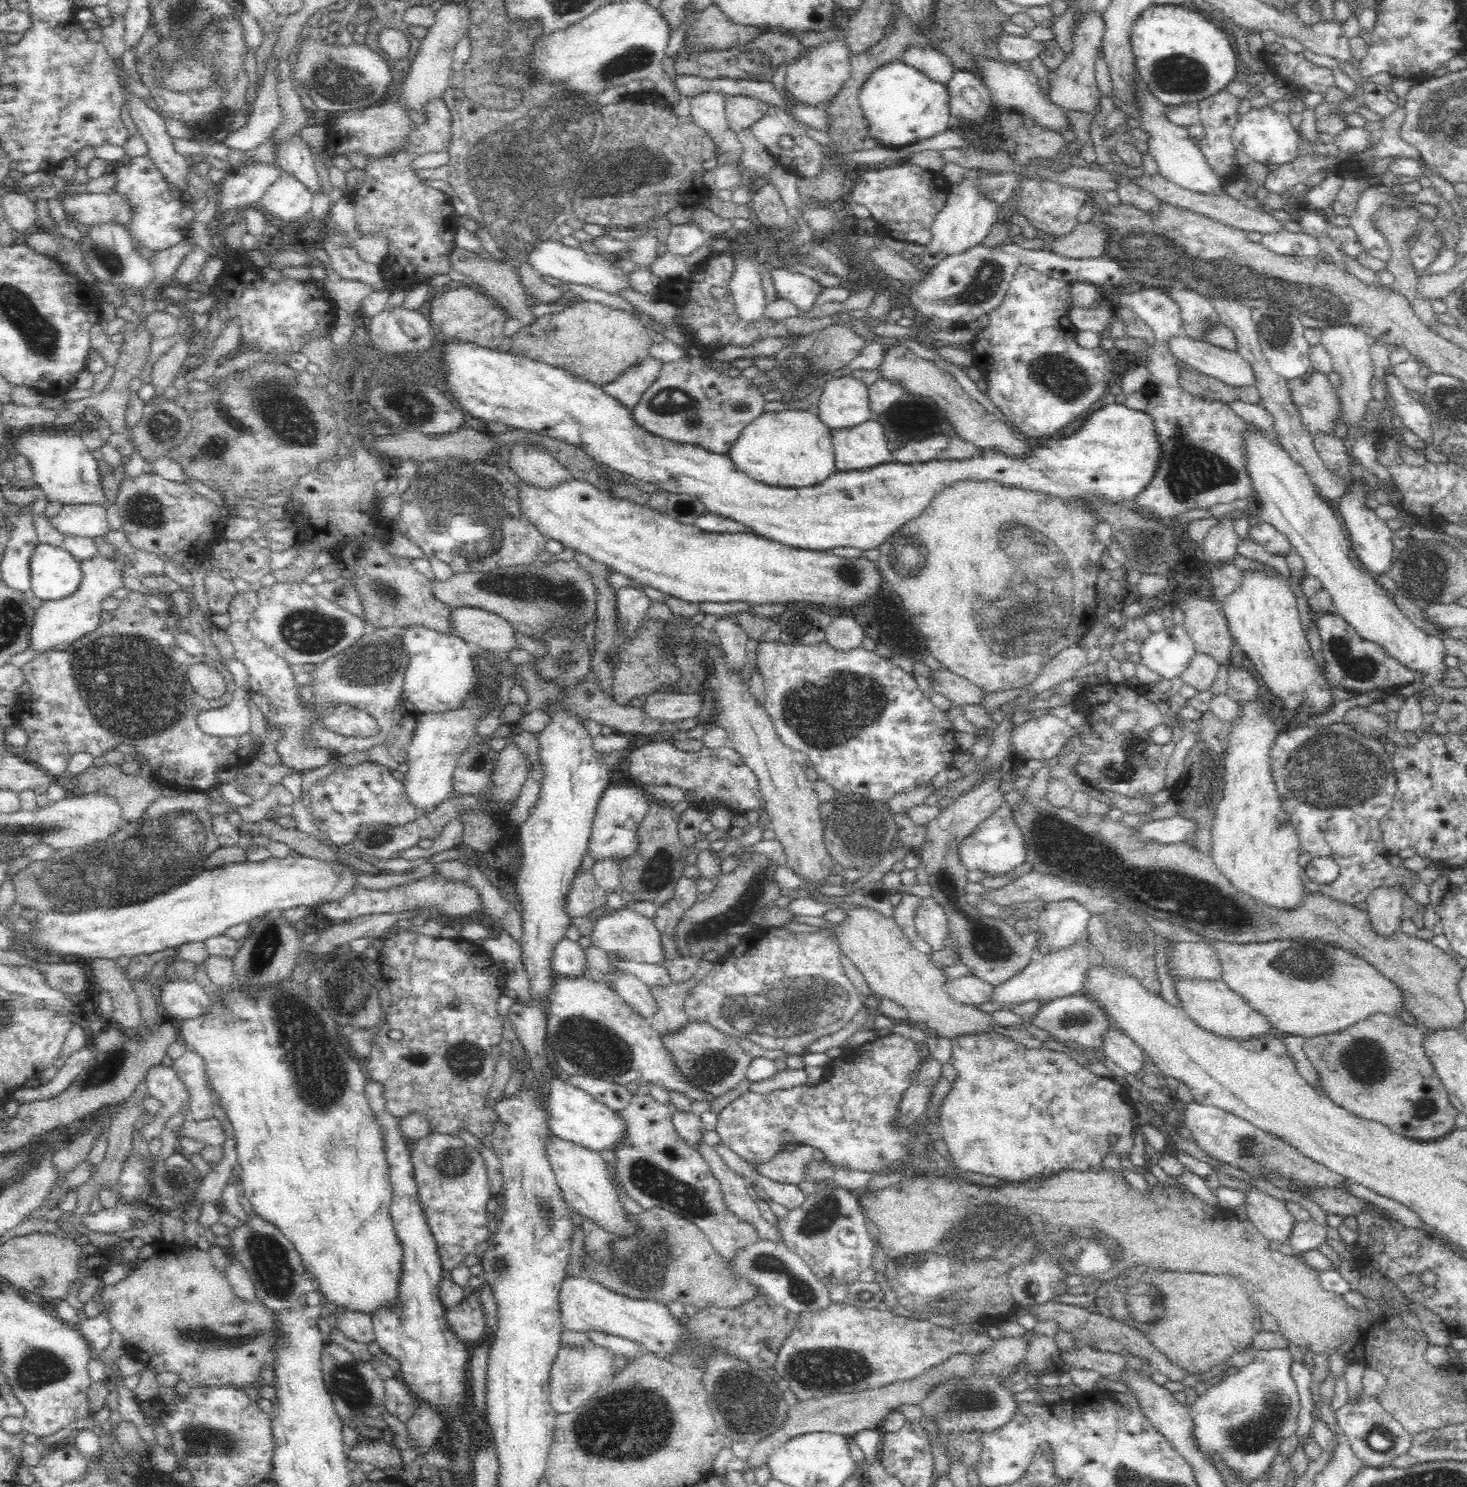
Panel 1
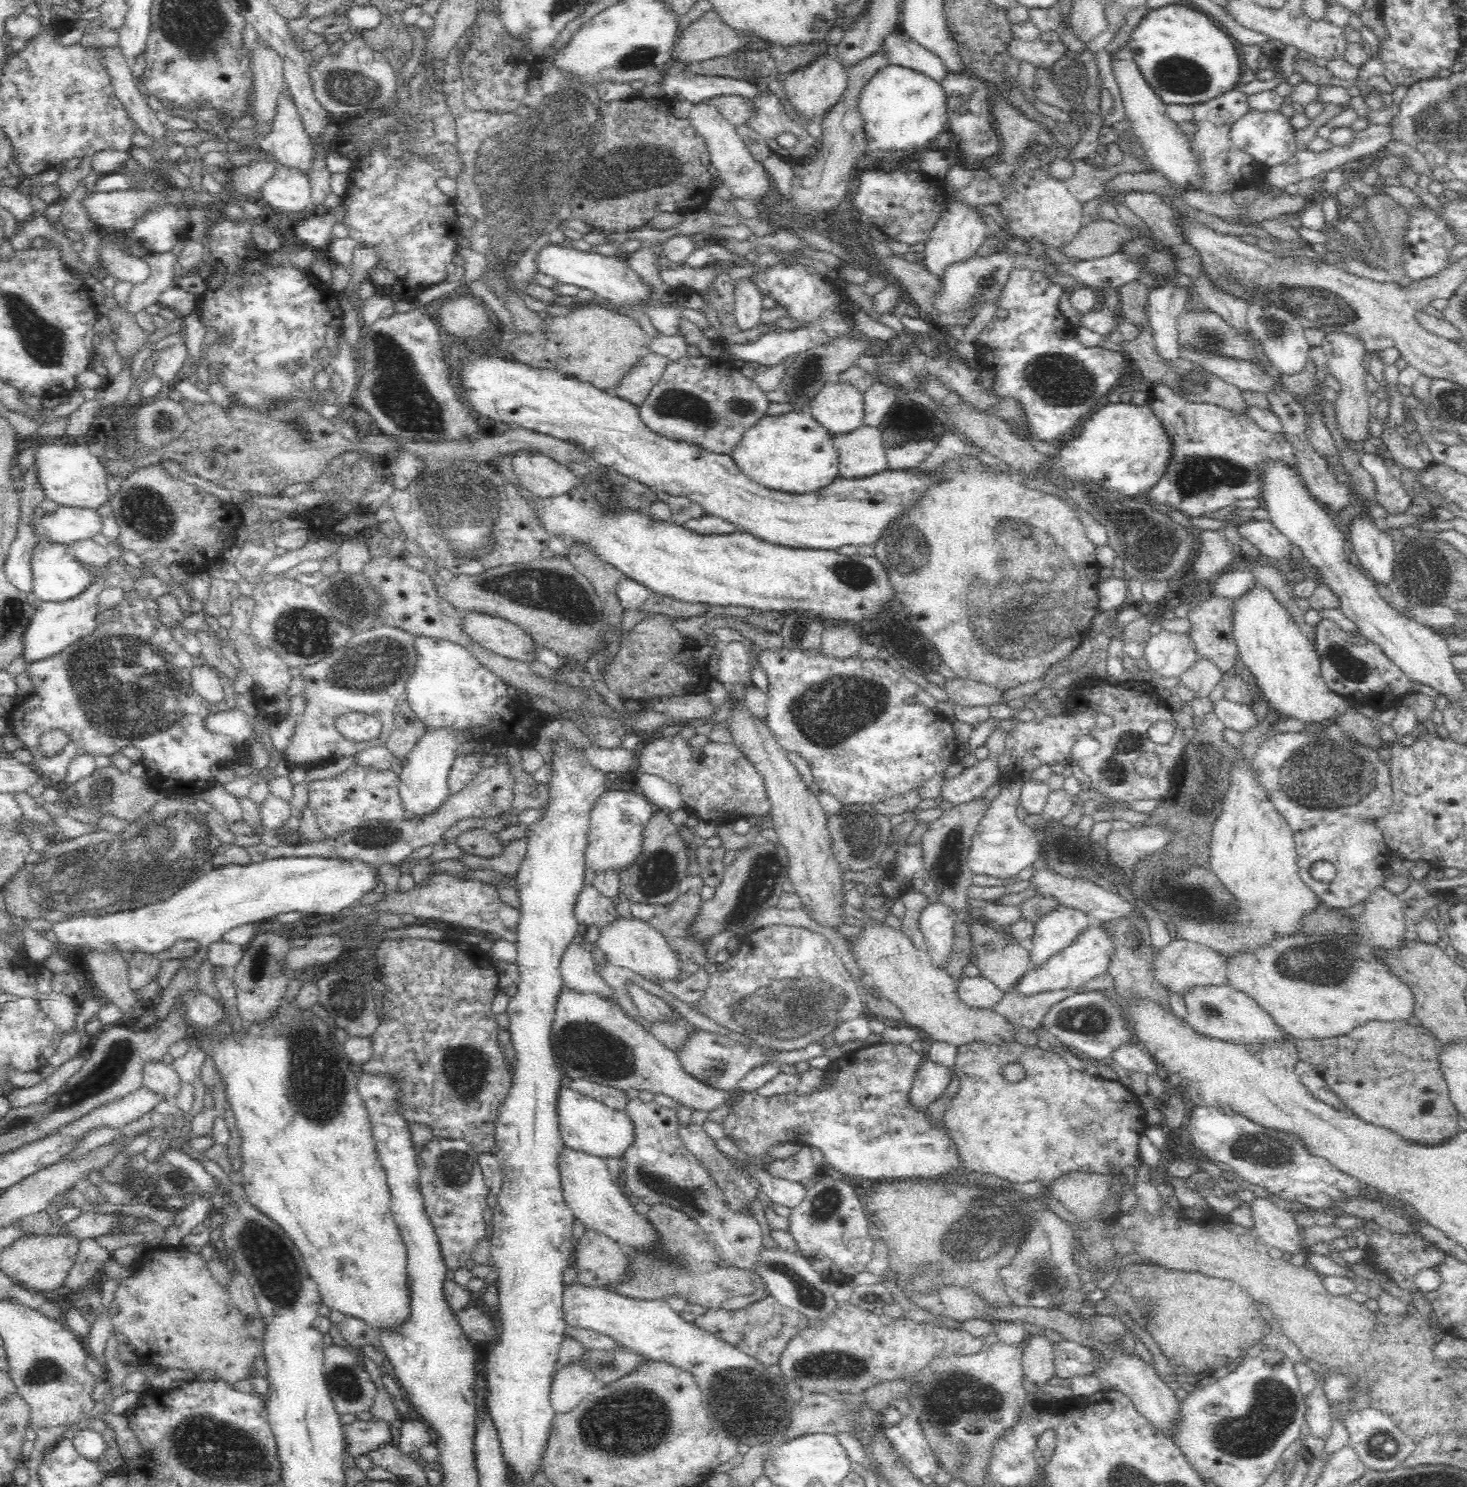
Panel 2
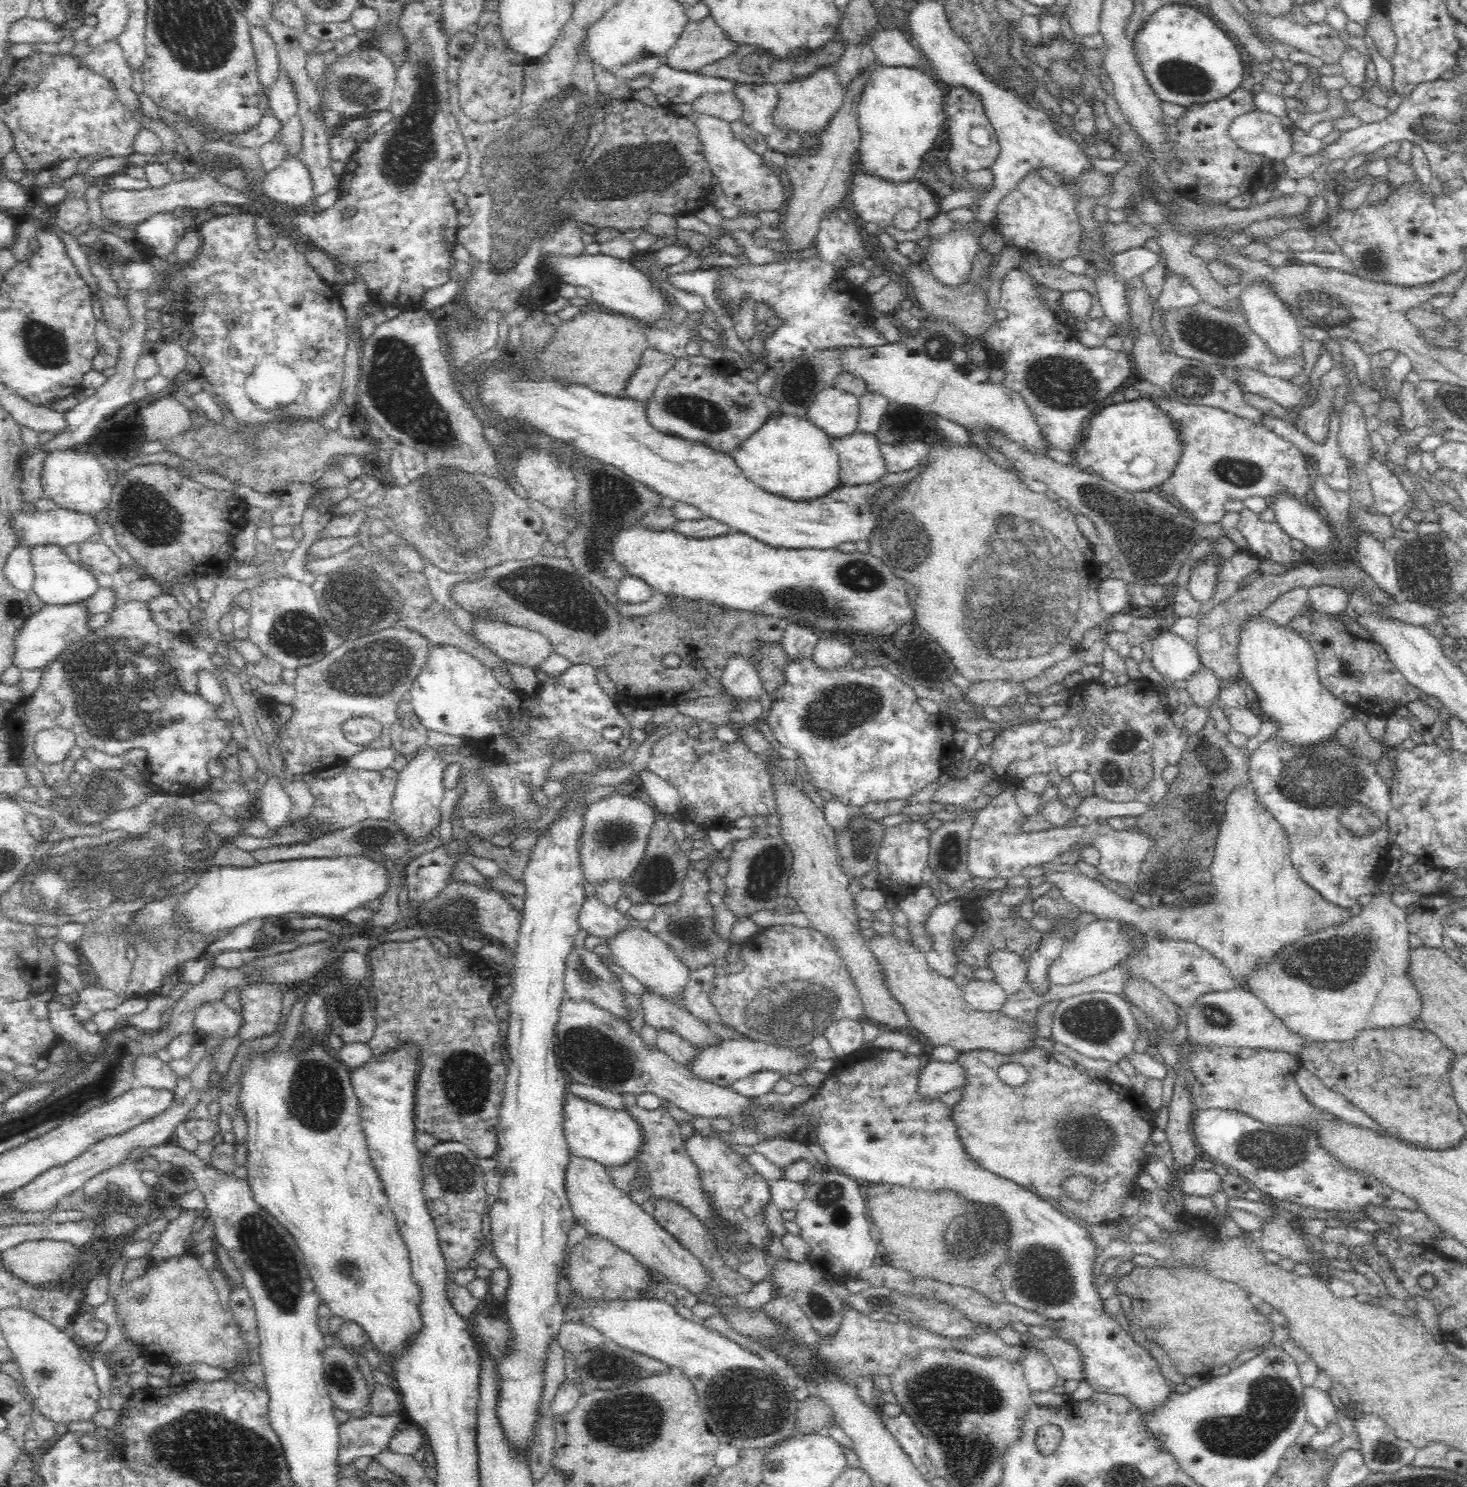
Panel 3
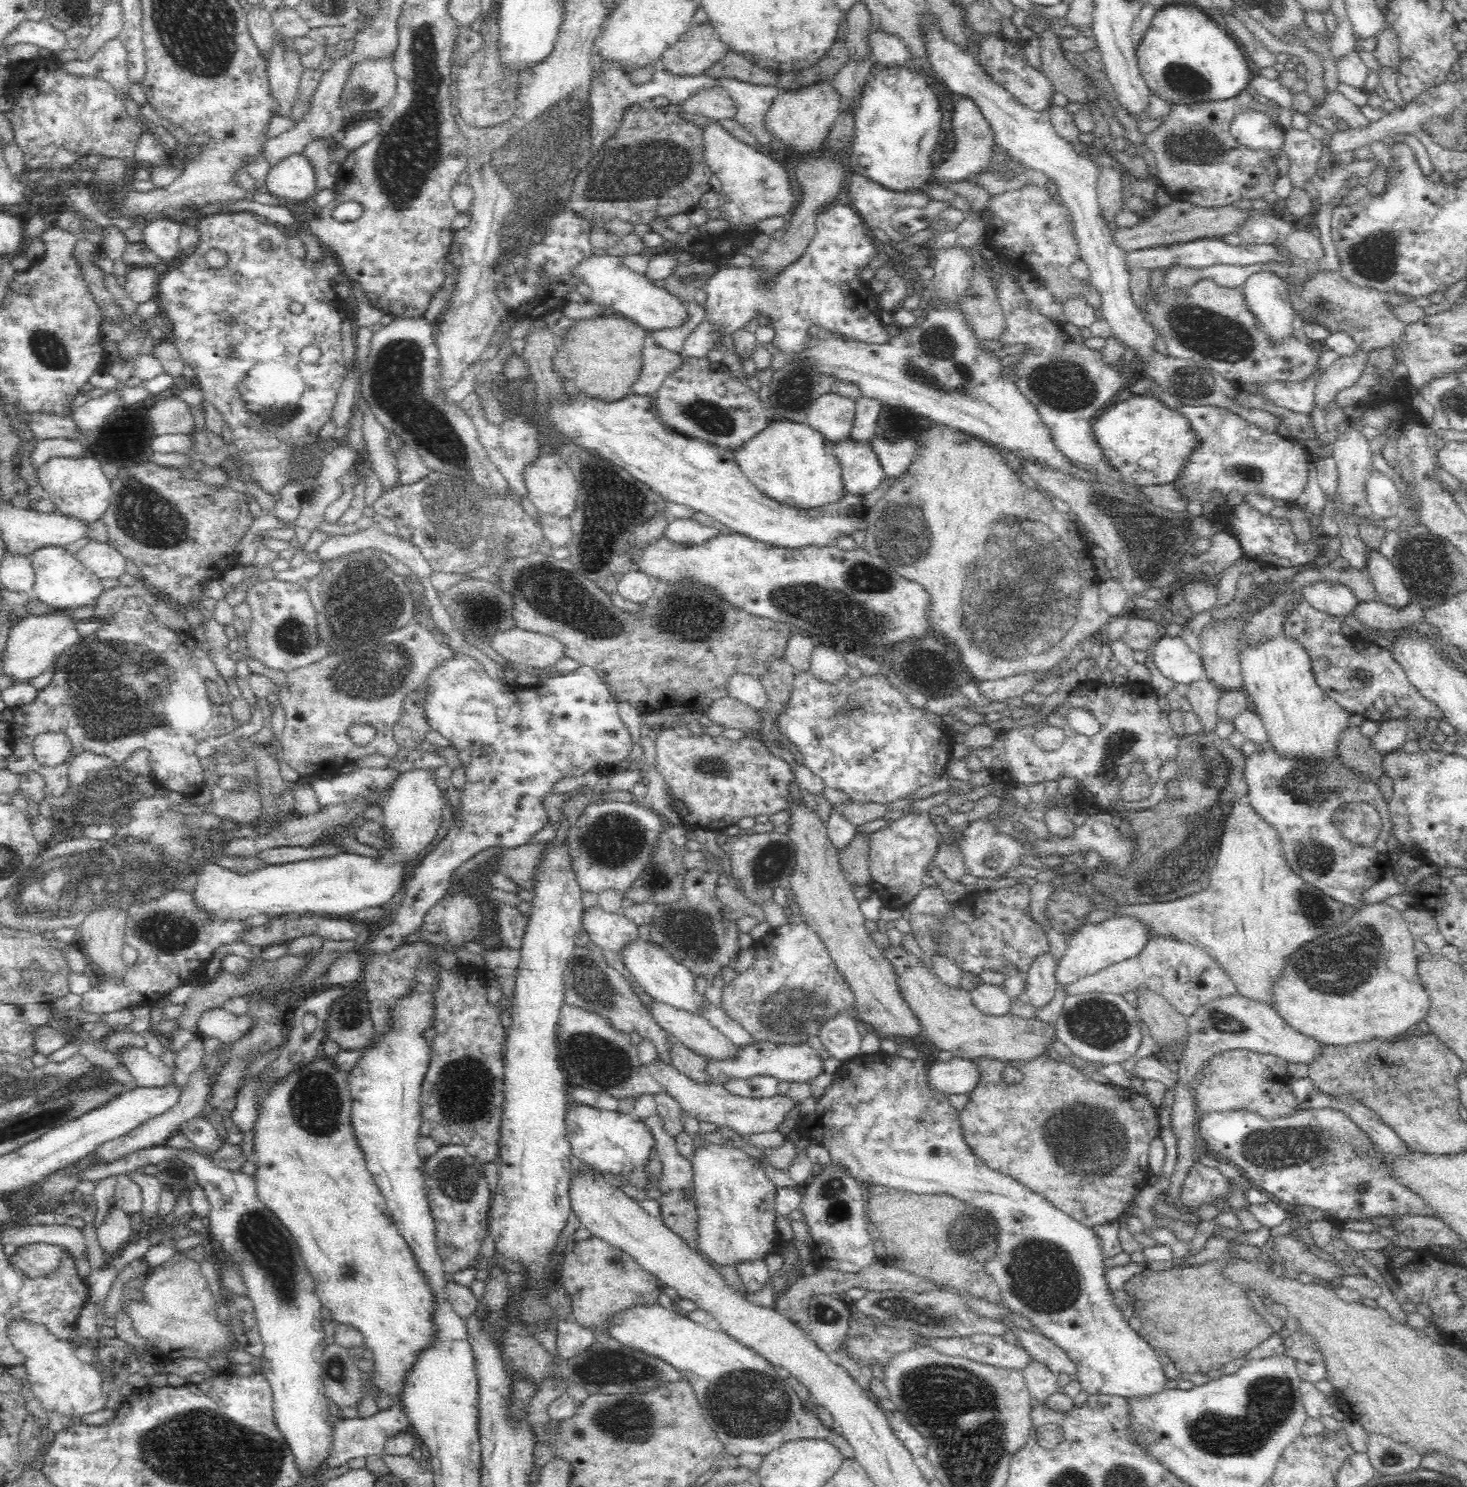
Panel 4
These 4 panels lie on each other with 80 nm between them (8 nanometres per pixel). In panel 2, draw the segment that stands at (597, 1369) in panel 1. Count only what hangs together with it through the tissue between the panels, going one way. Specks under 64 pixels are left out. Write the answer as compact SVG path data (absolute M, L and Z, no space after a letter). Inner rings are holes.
M582 1360L555 1370L557 1376L552 1380L550 1403L554 1412L562 1414L578 1406L591 1390L592 1374L582 1369Z

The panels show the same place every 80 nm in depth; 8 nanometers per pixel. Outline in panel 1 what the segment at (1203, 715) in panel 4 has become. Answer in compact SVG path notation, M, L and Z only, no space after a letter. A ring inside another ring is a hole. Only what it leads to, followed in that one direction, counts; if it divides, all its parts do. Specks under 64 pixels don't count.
M1197 653L1180 676L1183 684L1195 688L1197 692L1204 692L1216 680L1218 668L1220 665L1212 657Z

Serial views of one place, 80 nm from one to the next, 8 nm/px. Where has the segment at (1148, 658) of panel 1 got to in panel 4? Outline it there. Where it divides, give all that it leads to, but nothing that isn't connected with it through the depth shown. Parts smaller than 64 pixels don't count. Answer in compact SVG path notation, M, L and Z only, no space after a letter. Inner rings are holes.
M1164 635L1152 647L1158 670L1174 683L1192 684L1204 679L1206 672L1201 656L1189 648L1180 636Z

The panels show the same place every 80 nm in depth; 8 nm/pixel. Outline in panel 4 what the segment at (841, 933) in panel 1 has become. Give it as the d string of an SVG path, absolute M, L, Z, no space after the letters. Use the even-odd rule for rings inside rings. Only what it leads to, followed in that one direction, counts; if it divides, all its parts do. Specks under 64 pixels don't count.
M892 944L884 949L884 955L897 969L902 996L918 1015L929 1042L939 1050L949 1052L953 1058L990 1058L1014 1065L1034 1062L1046 1054L1054 1055L1052 1046L1057 1039L1056 1023L1042 1022L1036 1016L1021 1018L1011 1013L988 1016L974 1005L970 992L942 985L933 970L926 968L918 956Z

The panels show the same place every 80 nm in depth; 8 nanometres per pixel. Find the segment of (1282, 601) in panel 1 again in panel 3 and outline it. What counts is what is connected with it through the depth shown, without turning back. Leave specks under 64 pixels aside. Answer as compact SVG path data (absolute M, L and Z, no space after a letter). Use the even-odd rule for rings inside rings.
M1252 616L1242 632L1240 632L1240 645L1237 659L1244 680L1256 692L1258 706L1266 714L1270 722L1278 726L1273 738L1279 743L1289 744L1290 747L1310 748L1330 742L1335 738L1335 732L1348 720L1354 717L1354 709L1344 704L1339 698L1332 696L1321 685L1316 672L1316 657L1306 640L1300 638L1287 626L1273 626L1271 622L1263 622L1258 616Z

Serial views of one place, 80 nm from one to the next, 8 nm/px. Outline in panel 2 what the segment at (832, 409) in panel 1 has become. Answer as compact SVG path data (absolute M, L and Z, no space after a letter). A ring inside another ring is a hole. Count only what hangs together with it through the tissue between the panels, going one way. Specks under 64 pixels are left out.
M829 383L807 410L831 436L846 435L864 425L864 398L850 385Z

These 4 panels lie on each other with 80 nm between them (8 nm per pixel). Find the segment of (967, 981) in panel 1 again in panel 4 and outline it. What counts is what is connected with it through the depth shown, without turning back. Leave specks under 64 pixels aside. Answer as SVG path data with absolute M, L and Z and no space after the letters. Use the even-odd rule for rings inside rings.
M981 983L974 990L970 990L970 995L978 1010L988 1016L1004 1016L1010 1013L1013 1005L1013 999L1006 994L1003 987L992 984Z

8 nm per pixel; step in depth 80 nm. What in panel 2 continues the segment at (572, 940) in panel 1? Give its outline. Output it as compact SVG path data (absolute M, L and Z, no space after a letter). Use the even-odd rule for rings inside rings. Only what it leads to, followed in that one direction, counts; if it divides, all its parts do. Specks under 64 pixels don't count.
M574 943L570 944L566 948L564 956L562 956L562 962L560 962L561 976L563 979L563 987L571 992L577 992L577 994L595 994L603 1000L603 1002L611 1002L611 1004L616 1004L616 992L614 988L602 978L600 974L600 968L594 960L594 956L590 951L583 949L580 944L576 945Z

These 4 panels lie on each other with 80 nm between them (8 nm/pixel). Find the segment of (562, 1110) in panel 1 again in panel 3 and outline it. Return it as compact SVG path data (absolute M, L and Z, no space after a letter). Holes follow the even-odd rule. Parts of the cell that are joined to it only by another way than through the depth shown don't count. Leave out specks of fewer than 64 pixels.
M571 1093L565 1096L564 1132L568 1148L573 1156L590 1159L607 1170L614 1166L626 1166L626 1162L636 1162L645 1147L646 1137L642 1126L626 1108L610 1109L599 1104L582 1100Z

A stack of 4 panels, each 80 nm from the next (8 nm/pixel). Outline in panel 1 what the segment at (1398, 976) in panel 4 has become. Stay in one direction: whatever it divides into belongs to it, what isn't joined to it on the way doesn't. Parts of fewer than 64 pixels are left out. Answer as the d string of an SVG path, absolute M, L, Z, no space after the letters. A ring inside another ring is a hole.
M1394 886L1376 888L1369 894L1366 912L1371 931L1375 935L1388 940L1396 932L1401 932L1403 896ZM1274 939L1270 942L1247 942L1247 943L1227 943L1226 941L1216 940L1216 944L1213 945L1214 949L1220 957L1220 962L1223 966L1223 983L1227 985L1230 989L1242 995L1256 1011L1261 1012L1262 1015L1266 1016L1266 1019L1272 1023L1272 1026L1276 1028L1278 1034L1287 1034L1292 1036L1301 1036L1305 1040L1311 1038L1316 1038L1318 1036L1332 1034L1340 1032L1341 1030L1346 1030L1352 1024L1357 1022L1362 1022L1362 1020L1368 1019L1368 1016L1374 1016L1377 1014L1383 1014L1384 1016L1396 1016L1400 1012L1406 1010L1406 991L1402 991L1402 988L1398 987L1392 980L1386 979L1372 963L1366 961L1364 957L1356 955L1352 952L1352 949L1344 949L1336 943L1328 943L1326 941L1320 941L1318 939Z

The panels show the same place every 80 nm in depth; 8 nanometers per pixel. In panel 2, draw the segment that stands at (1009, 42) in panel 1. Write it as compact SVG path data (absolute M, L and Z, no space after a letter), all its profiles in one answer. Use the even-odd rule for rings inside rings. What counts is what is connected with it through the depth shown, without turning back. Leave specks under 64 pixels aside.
M1010 40L1008 53L1019 61L1031 62L1035 66L1044 68L1048 74L1052 72L1054 62L1064 58L1070 52L1068 46L1061 40L1046 42L1044 40Z

